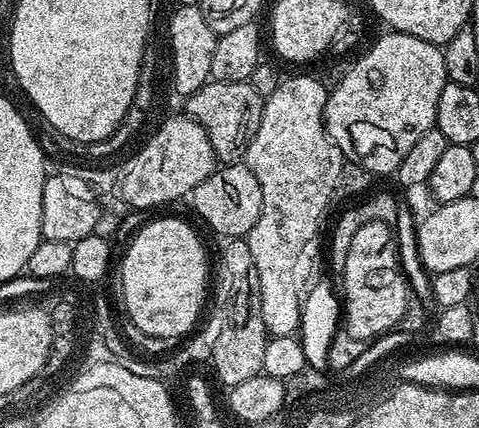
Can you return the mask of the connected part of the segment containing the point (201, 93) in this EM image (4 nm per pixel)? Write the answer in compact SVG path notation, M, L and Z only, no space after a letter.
M211 80L186 97L185 112L205 130L215 151L216 161L226 166L240 163L246 157L249 142L253 142L257 126L261 126L264 103L264 97L259 96L255 87L246 80L241 82Z

